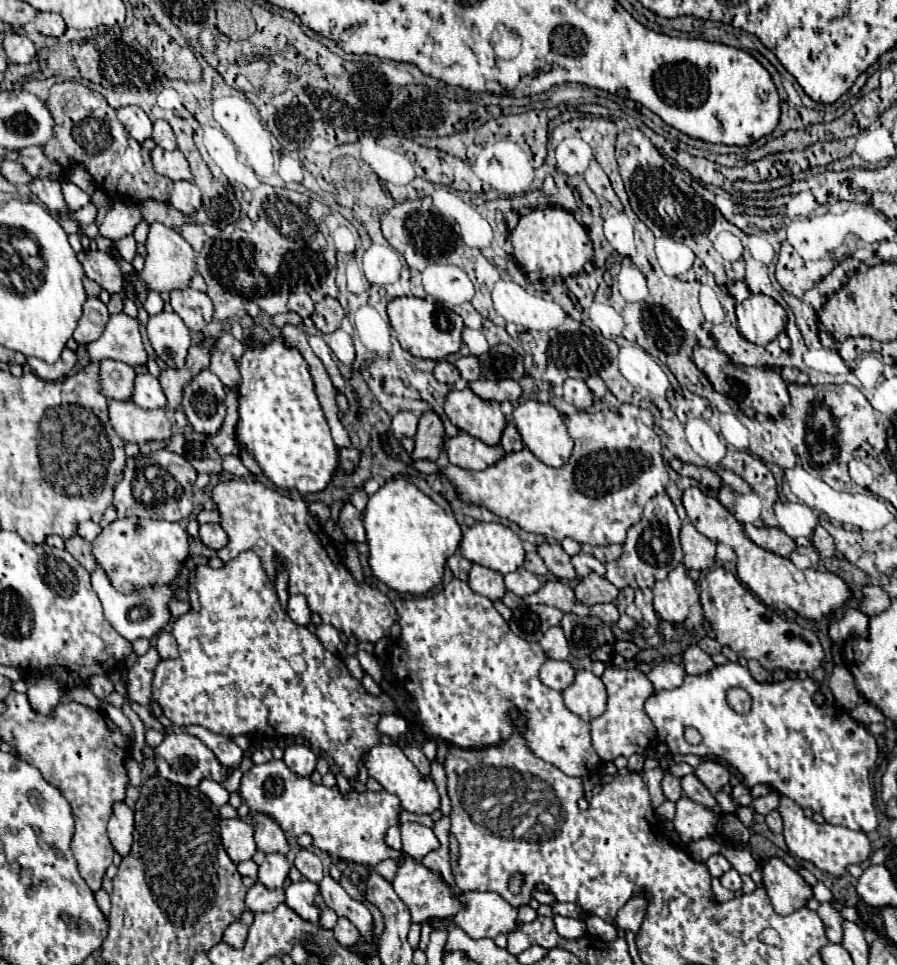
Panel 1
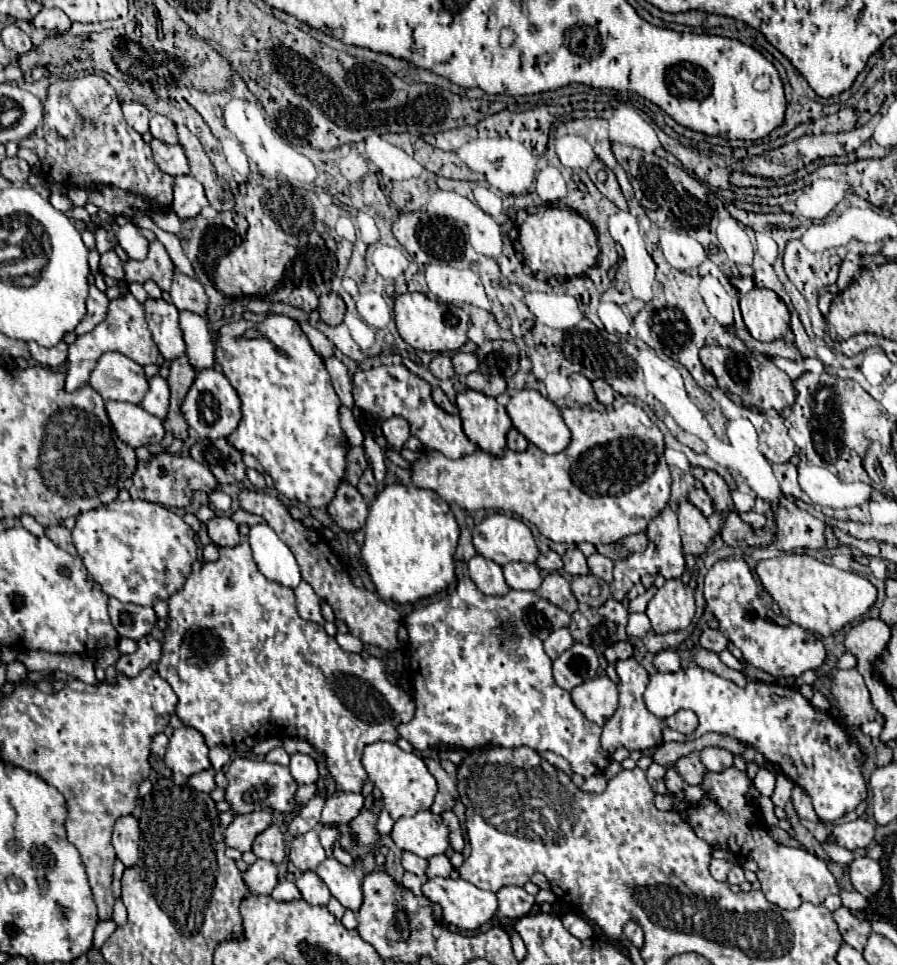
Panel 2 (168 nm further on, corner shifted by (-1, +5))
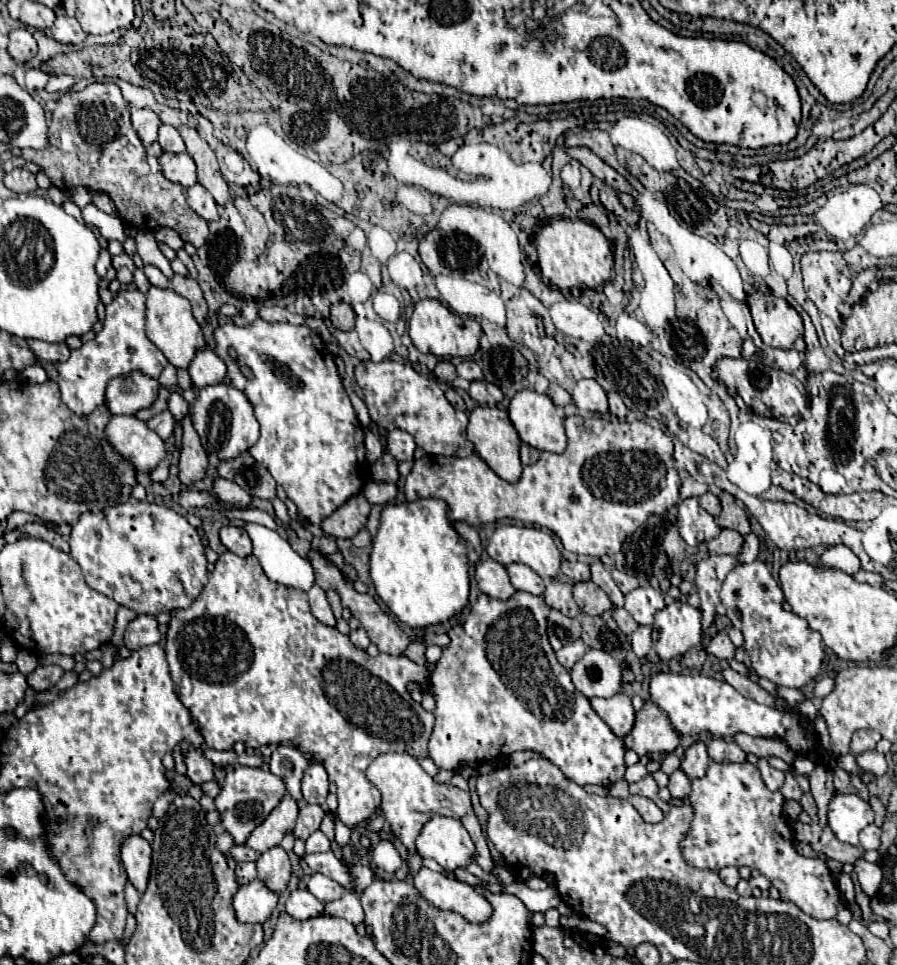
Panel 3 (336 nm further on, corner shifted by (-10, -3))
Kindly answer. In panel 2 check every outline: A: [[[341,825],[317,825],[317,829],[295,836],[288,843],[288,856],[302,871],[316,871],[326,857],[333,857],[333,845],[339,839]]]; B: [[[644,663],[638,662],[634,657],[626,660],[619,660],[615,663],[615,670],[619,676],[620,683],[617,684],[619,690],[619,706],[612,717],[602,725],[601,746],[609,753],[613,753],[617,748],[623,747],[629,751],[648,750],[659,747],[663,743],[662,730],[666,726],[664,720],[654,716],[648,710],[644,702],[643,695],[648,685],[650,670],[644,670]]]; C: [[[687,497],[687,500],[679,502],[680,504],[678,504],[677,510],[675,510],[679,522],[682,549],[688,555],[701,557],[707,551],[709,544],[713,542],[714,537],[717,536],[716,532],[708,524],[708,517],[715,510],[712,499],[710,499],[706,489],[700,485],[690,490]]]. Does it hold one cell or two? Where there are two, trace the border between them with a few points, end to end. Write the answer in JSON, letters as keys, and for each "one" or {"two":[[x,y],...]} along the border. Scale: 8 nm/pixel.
{"A":{"two":[[317,829],[317,836],[326,856]]},"B":"one","C":{"two":[[688,499],[697,509],[707,519]]}}

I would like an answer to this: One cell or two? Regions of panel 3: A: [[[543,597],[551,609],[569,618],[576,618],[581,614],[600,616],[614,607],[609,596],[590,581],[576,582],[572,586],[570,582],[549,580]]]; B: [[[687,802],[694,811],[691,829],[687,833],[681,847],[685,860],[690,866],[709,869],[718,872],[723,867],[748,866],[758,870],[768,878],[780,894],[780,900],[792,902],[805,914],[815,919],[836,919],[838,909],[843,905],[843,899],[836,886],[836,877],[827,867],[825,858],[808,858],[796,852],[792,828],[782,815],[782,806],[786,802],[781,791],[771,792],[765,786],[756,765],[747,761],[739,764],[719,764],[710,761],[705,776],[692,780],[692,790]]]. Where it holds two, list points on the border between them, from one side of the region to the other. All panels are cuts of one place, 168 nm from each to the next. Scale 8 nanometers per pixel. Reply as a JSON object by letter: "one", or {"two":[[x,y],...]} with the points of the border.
{"A":{"two":[[573,586],[572,595],[574,602],[581,613]]},"B":"one"}

